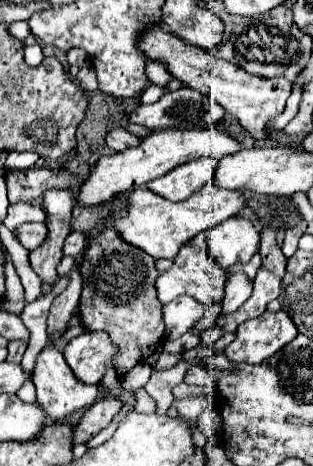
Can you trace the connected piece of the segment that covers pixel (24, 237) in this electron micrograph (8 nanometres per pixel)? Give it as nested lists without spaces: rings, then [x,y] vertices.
[[[25,223],[17,229],[17,239],[27,251],[33,251],[37,245],[41,245],[41,241],[45,241],[45,233],[49,233],[45,223]]]

